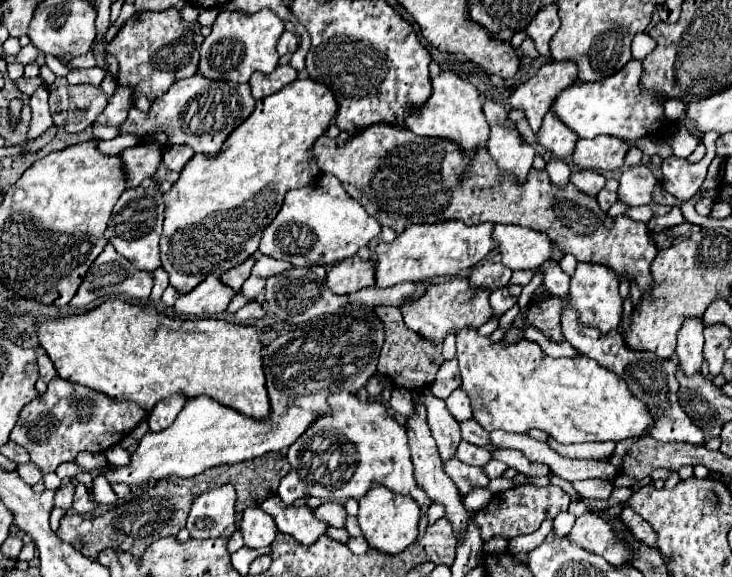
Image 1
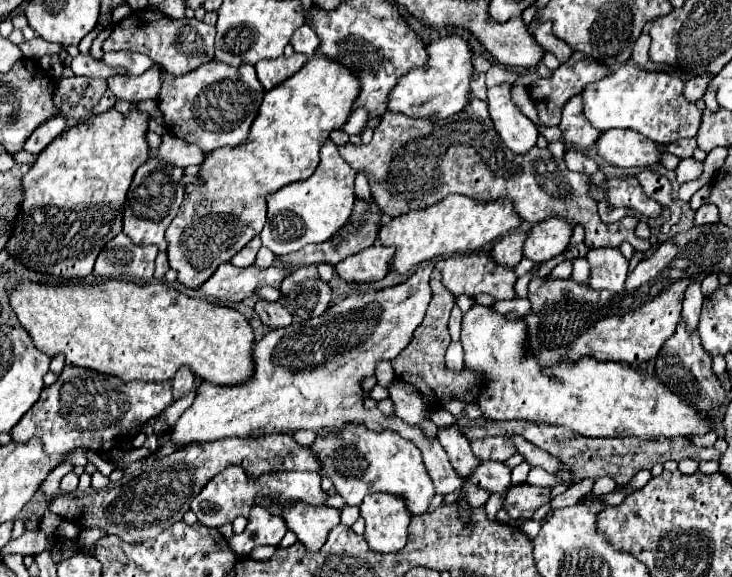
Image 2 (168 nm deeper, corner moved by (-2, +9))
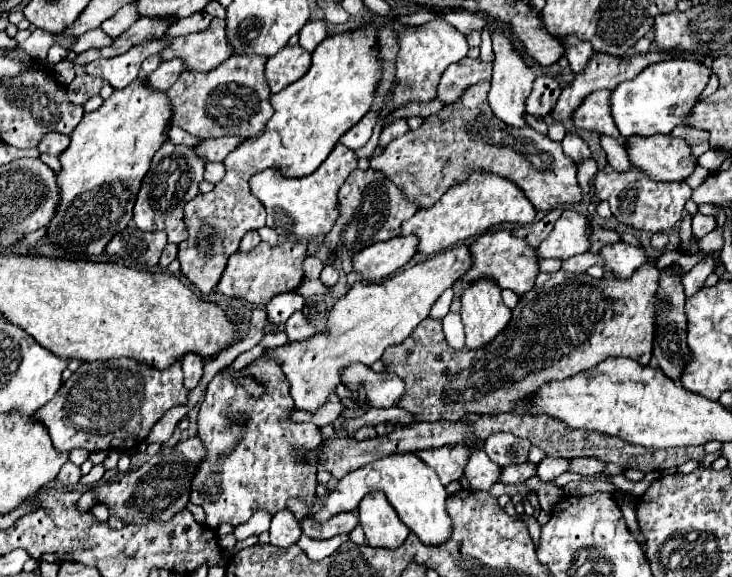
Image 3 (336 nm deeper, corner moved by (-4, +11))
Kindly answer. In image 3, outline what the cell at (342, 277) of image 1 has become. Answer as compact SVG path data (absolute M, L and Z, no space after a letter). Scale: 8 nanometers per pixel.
M397 236L387 242L371 244L353 256L355 272L369 282L381 282L403 268L419 248L417 236Z

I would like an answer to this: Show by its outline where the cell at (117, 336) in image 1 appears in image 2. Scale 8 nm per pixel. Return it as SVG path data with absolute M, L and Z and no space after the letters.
M109 280L95 286L41 286L23 282L11 292L11 306L33 338L33 344L47 356L65 354L67 366L81 366L111 374L123 382L163 382L171 380L175 372L187 366L195 376L217 386L239 386L253 378L253 328L237 310L215 306L207 300L189 298L163 282L135 284L123 280Z

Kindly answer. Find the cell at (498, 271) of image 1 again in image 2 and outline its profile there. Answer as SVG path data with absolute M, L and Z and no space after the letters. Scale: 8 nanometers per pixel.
M511 232L511 234L503 236L491 248L493 262L497 262L499 266L505 266L505 268L515 268L519 264L519 260L523 258L523 254L521 254L523 240L525 240L525 232Z

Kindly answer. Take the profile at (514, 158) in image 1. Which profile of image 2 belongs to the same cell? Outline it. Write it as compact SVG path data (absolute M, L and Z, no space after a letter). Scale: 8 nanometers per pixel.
M499 84L489 88L489 114L501 142L515 154L527 154L537 142L539 130L527 116L523 116L513 106L509 88L511 84Z

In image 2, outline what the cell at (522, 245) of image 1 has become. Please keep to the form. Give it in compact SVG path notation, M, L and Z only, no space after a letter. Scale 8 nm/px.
M549 218L537 222L527 232L523 244L523 256L533 262L547 262L565 252L571 238L571 224L565 218Z

